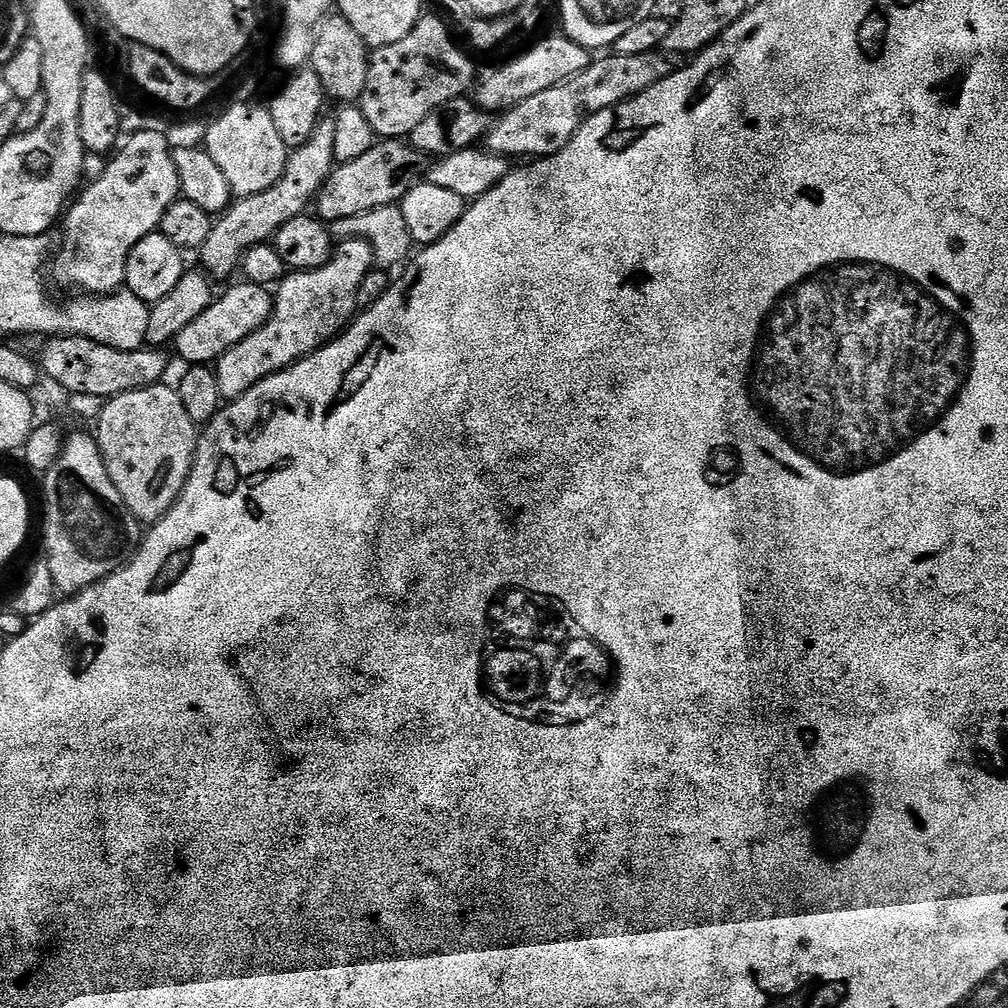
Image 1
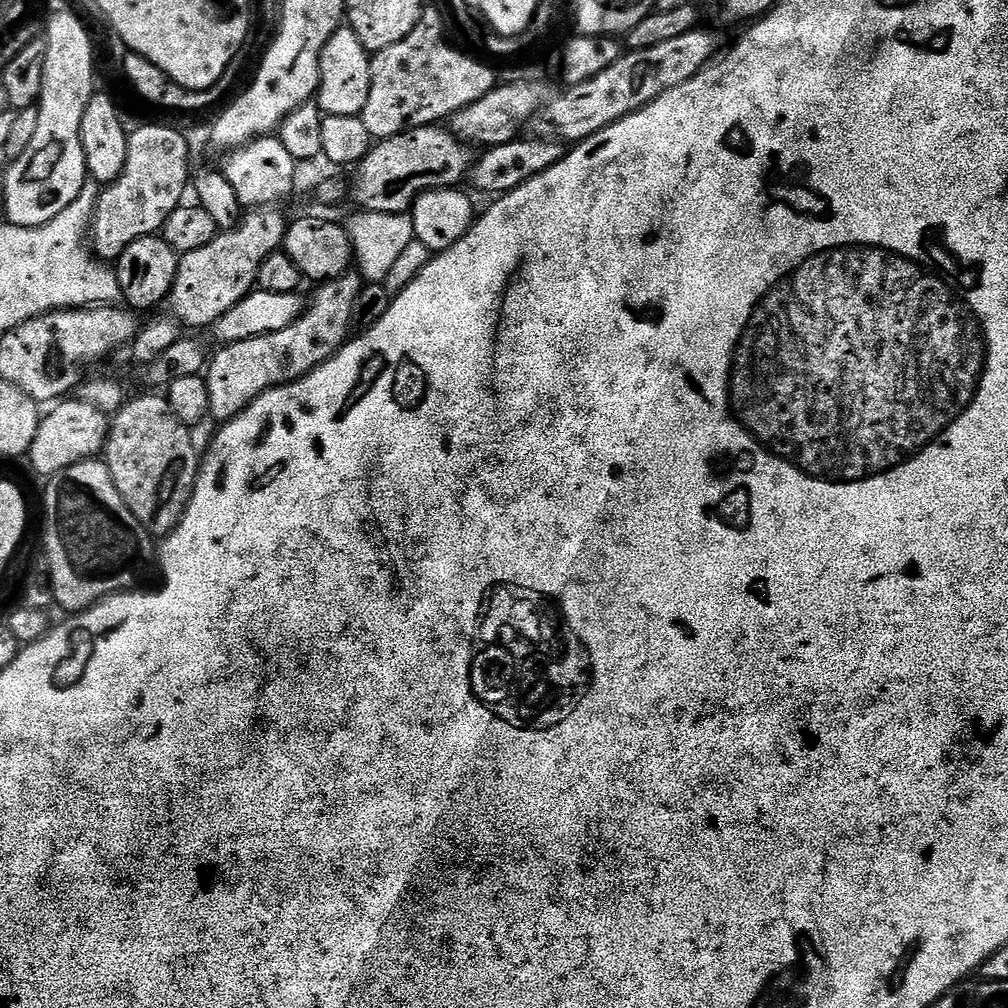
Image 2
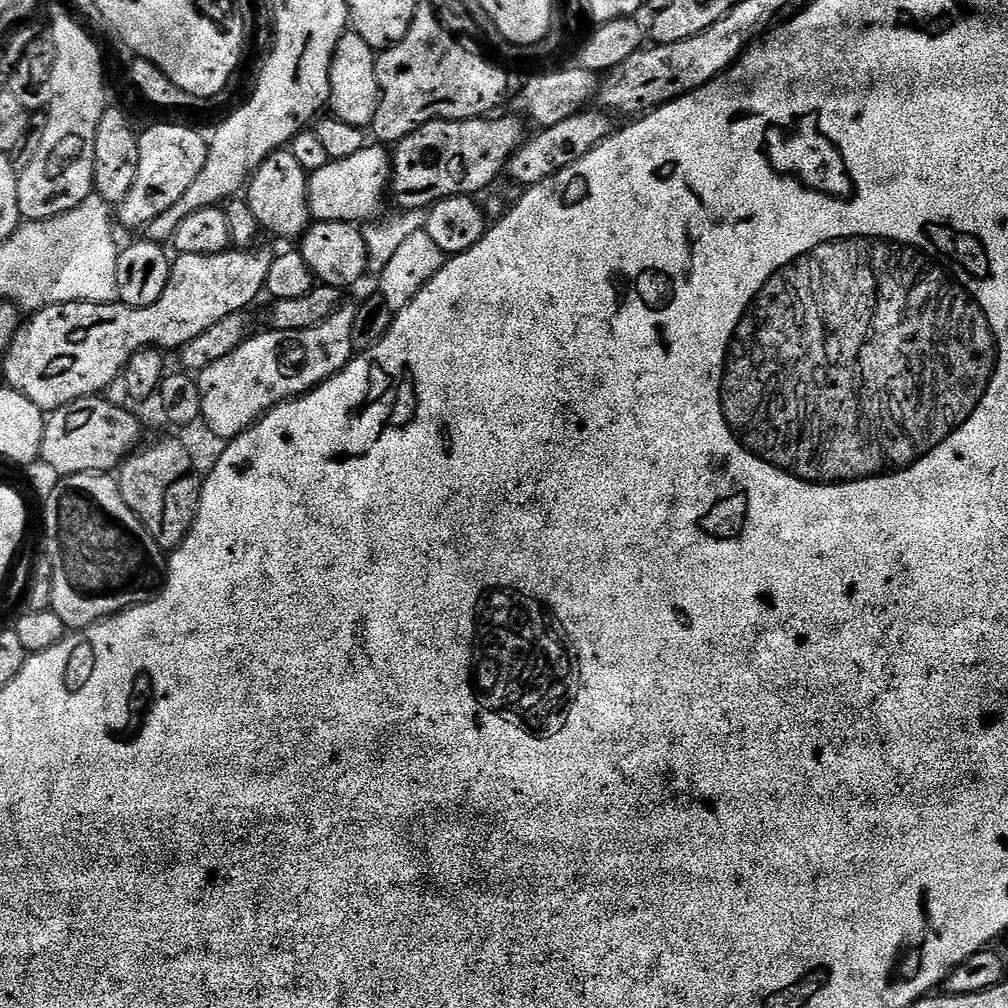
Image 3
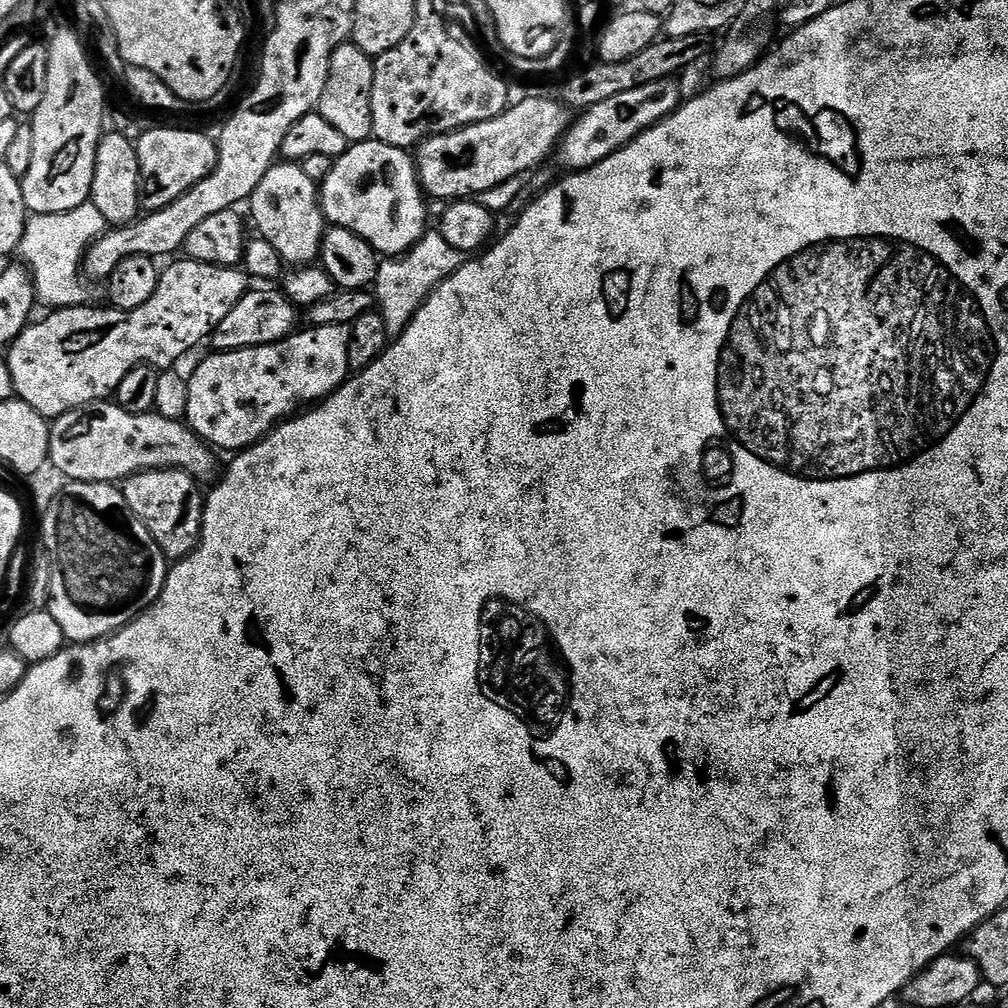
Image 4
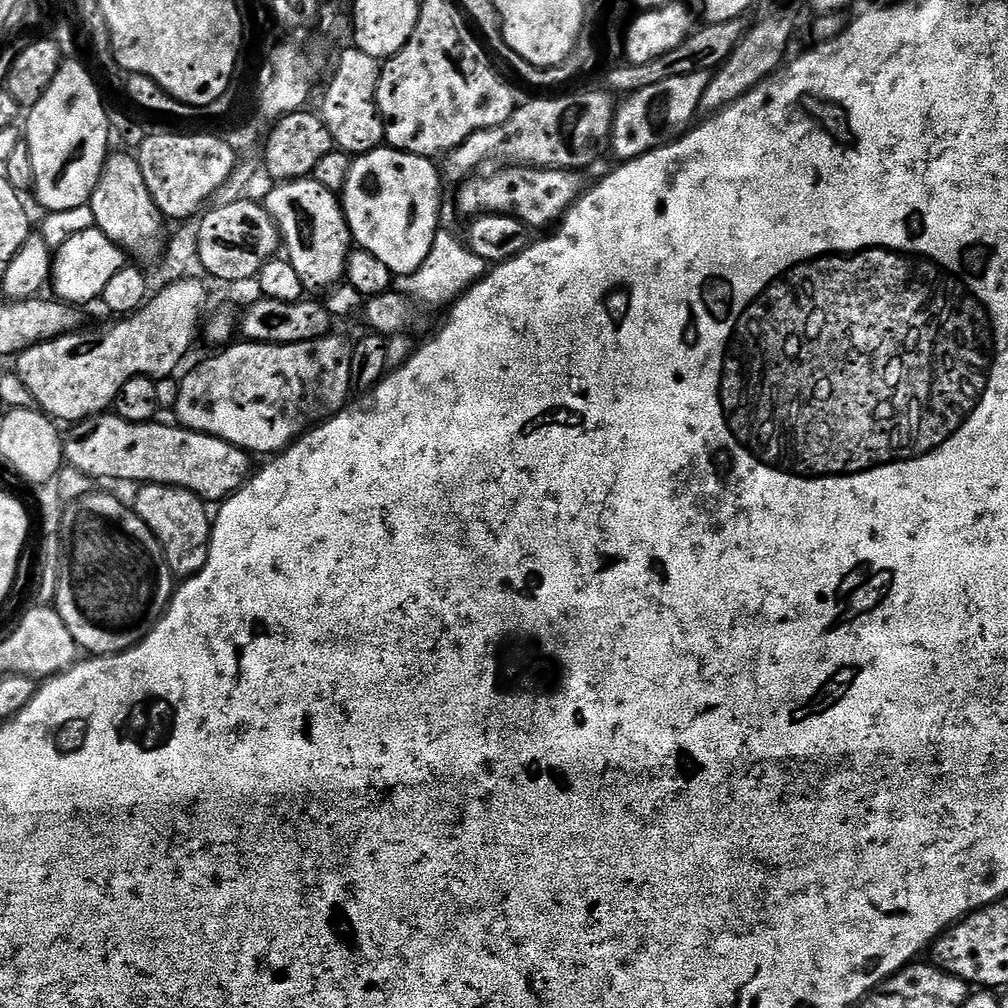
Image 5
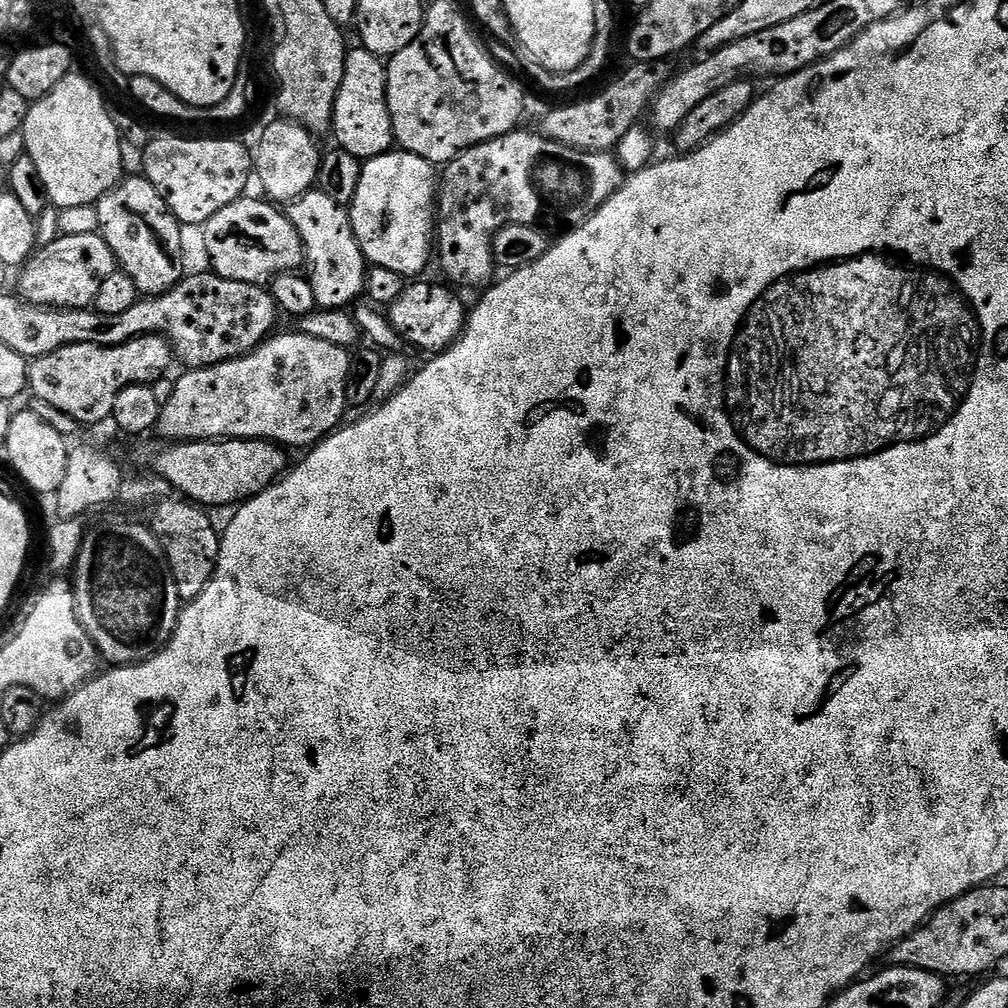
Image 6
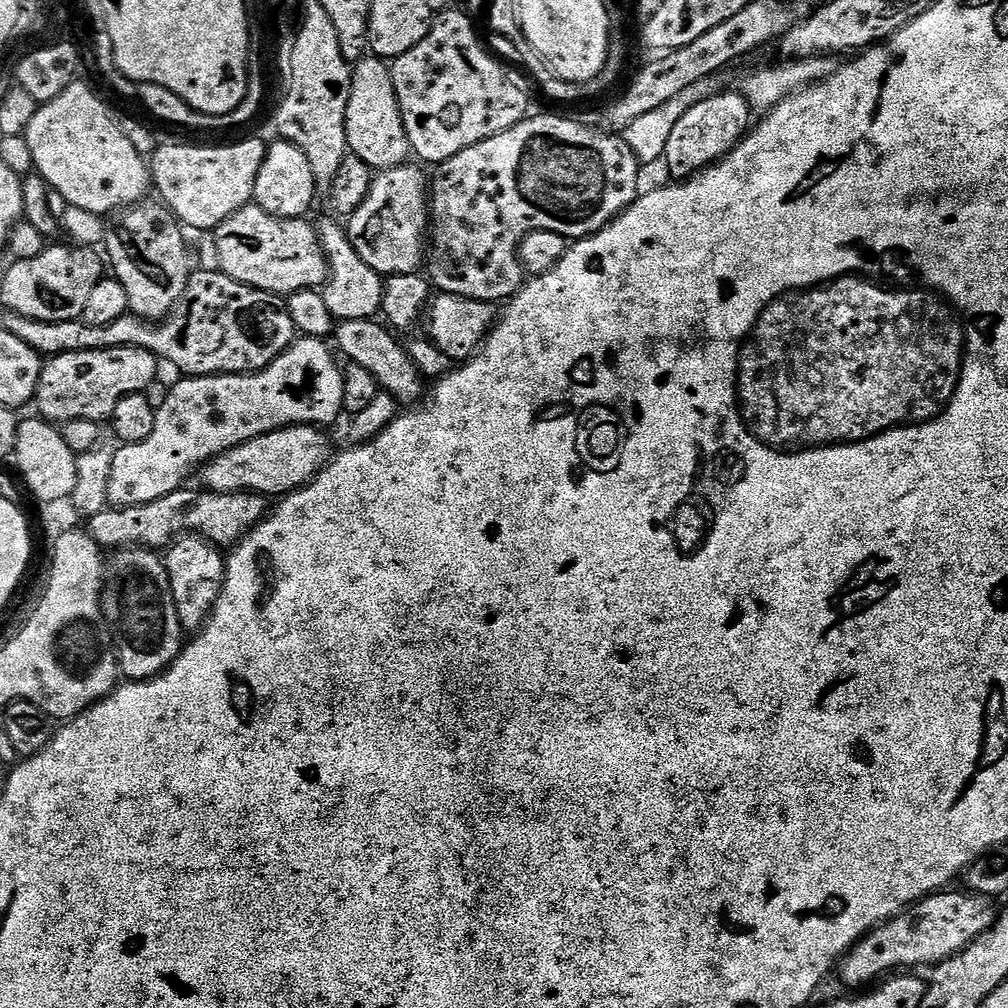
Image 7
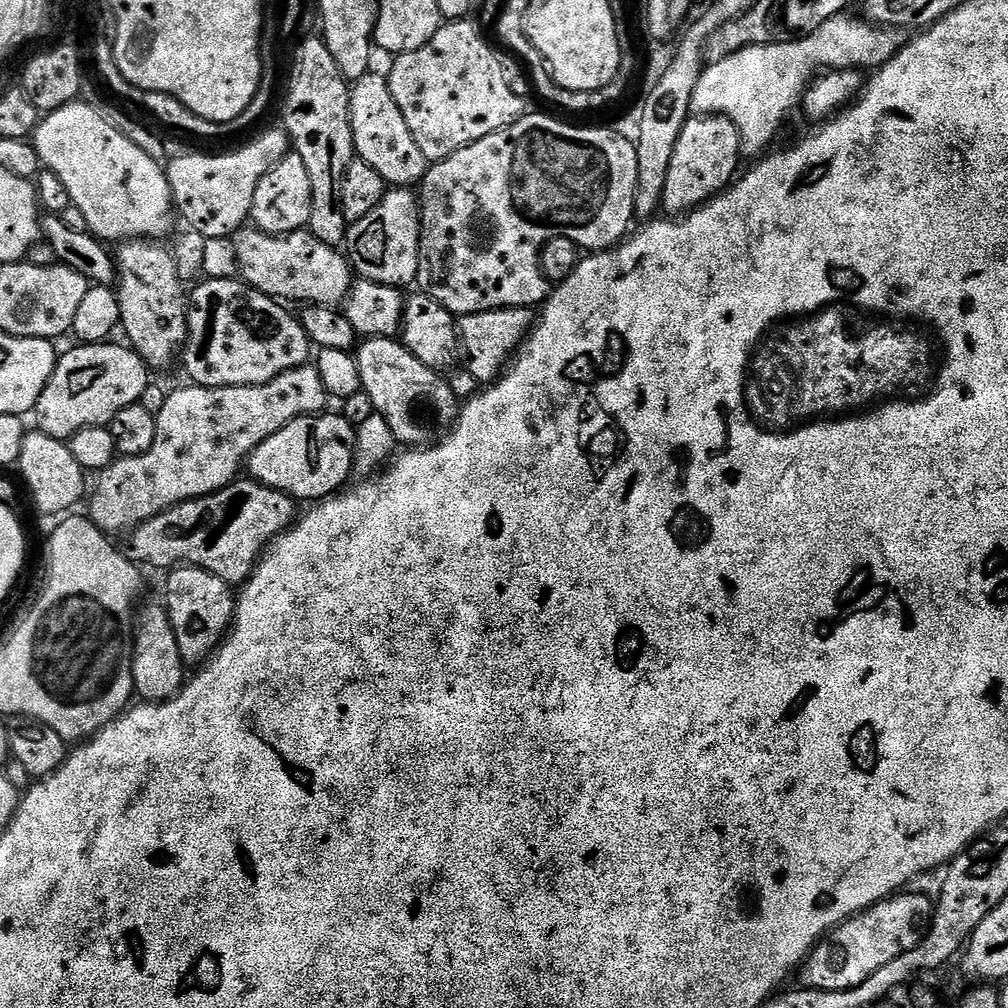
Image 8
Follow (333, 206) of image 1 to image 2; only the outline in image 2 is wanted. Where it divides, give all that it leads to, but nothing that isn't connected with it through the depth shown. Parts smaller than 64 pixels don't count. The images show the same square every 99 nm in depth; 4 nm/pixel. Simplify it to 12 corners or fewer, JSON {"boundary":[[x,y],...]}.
{"boundary":[[444,126],[373,143],[350,198],[407,213],[424,192],[459,189],[474,152]]}

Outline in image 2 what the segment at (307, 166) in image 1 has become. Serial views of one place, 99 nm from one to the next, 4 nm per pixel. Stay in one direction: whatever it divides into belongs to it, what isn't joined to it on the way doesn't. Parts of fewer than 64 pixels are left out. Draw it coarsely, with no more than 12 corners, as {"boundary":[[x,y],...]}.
{"boundary":[[249,211],[179,257],[166,308],[207,329],[254,291],[289,217]]}

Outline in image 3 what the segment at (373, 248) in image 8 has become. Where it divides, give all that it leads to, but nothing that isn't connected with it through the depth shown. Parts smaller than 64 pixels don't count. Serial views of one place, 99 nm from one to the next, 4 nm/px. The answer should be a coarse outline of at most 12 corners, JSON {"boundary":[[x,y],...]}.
{"boundary":[[383,147],[309,175],[315,221],[362,224],[391,181]]}

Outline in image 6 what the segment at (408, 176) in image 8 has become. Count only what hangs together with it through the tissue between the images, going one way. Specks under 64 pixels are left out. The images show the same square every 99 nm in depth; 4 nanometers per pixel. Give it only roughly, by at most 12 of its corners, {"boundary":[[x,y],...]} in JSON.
{"boundary":[[356,46],[331,129],[361,160],[393,151],[388,69]]}

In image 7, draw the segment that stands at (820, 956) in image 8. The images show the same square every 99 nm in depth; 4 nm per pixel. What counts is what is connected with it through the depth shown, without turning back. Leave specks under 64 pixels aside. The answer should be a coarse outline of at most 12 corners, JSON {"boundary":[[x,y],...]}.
{"boundary":[[968,890],[928,896],[863,936],[838,965],[864,990],[941,964],[996,925]]}

